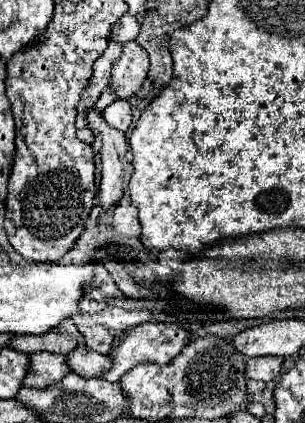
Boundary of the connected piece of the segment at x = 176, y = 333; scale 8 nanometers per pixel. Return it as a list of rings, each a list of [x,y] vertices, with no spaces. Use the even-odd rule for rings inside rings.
[[[145,322],[145,324],[139,324],[135,328],[129,328],[127,332],[123,332],[121,336],[115,338],[115,344],[113,344],[111,352],[109,352],[109,356],[113,358],[113,366],[111,366],[111,372],[107,372],[103,378],[111,380],[111,382],[117,382],[127,370],[131,370],[135,364],[141,364],[141,362],[167,364],[187,346],[189,338],[191,338],[191,332],[185,330],[179,324]]]

